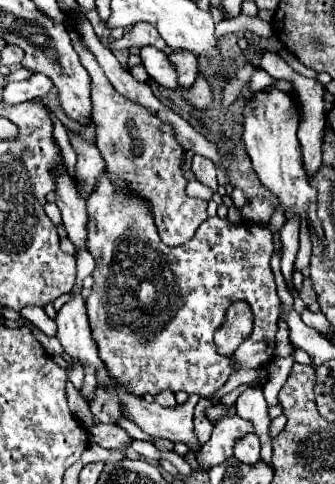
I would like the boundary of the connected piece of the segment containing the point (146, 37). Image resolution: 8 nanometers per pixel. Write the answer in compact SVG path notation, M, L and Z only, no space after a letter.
M148 22L134 24L134 28L124 34L124 40L126 40L126 48L130 48L130 46L140 46L140 48L142 46L156 46L162 52L168 50L166 42L156 34L156 28Z

